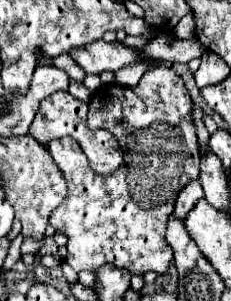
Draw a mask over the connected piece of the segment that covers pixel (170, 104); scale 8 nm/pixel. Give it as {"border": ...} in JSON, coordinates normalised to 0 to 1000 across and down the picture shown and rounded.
{"border":[[[675,216],[615,249],[589,289],[528,289],[476,276],[476,282],[442,282],[416,309],[398,309],[381,422],[398,429],[450,422],[511,462],[537,508],[537,542],[519,548],[519,561],[502,561],[502,575],[450,588],[398,568],[381,528],[364,522],[364,502],[312,455],[277,455],[208,475],[208,495],[294,608],[294,654],[225,701],[216,748],[242,767],[294,781],[286,874],[329,907],[346,900],[416,907],[416,894],[433,894],[433,880],[459,874],[494,874],[502,887],[545,887],[571,914],[623,914],[641,900],[667,900],[684,914],[719,907],[753,847],[745,821],[719,801],[727,714],[753,694],[753,668],[779,628],[814,601],[857,595],[866,495],[848,462],[848,422],[823,389],[823,355],[831,355],[831,329],[797,289],[797,269],[736,223]]]}

